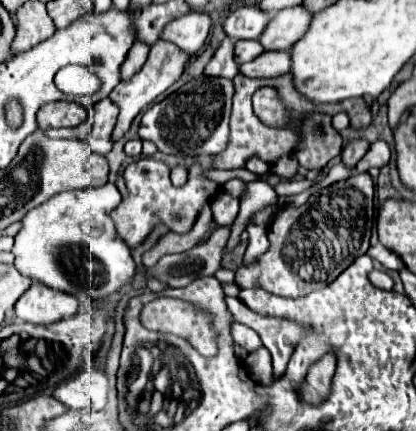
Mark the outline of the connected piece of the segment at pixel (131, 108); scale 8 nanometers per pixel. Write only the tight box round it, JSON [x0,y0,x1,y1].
[109,40,187,142]

